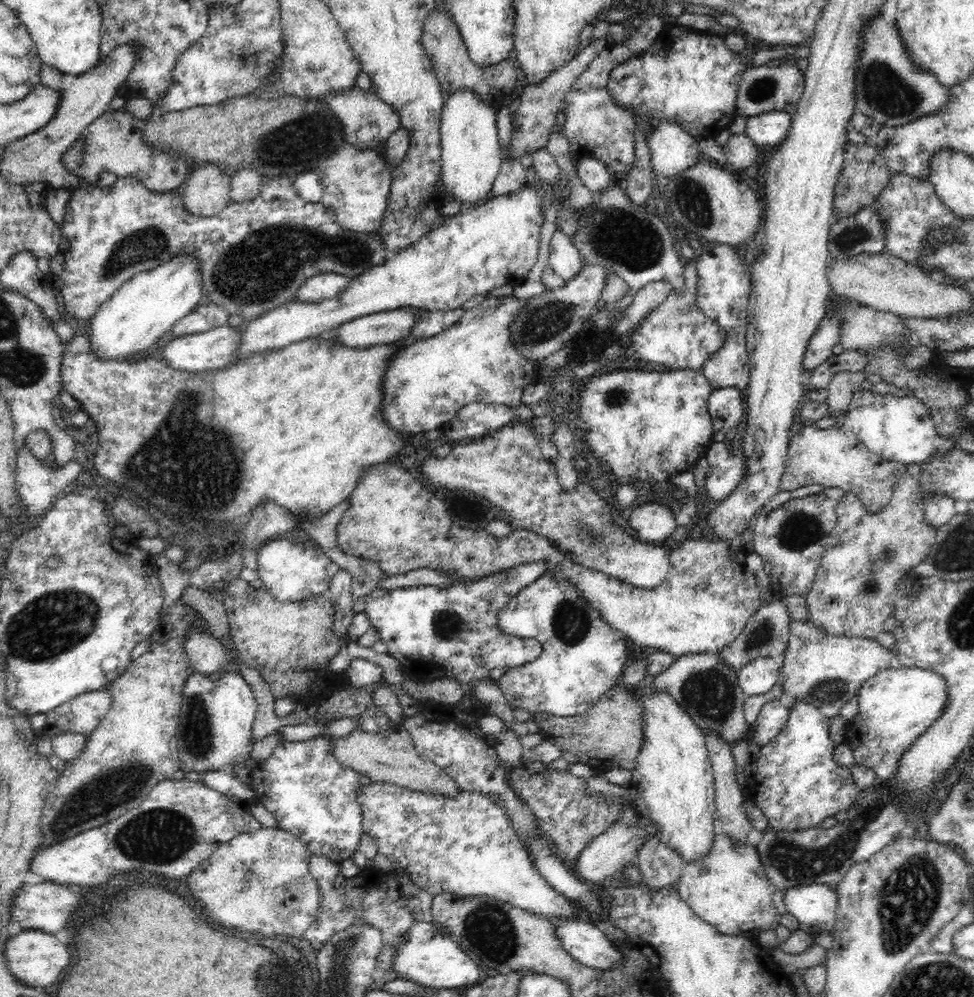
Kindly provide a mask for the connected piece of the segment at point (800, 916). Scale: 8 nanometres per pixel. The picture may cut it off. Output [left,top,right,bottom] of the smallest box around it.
[784,884,838,933]

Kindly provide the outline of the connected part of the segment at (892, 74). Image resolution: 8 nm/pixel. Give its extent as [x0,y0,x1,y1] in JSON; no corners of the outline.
[854,14,950,127]

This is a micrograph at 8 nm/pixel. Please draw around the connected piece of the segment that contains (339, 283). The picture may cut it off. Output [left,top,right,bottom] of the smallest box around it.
[294,272,350,303]

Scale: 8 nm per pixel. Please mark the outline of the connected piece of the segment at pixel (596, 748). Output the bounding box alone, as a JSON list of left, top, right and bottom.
[533,684,644,771]

